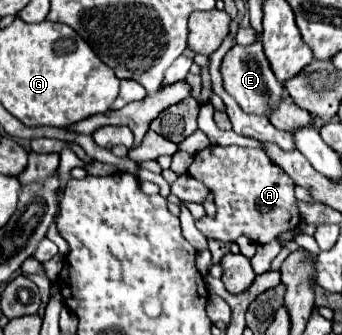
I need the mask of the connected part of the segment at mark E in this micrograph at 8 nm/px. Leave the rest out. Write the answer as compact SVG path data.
M255 42L251 46L239 46L235 44L223 58L223 66L221 66L221 74L223 74L223 86L227 90L227 94L231 98L235 98L235 102L239 106L243 106L243 110L247 114L259 114L259 116L269 116L275 106L279 106L283 102L283 84L275 78L261 42Z

